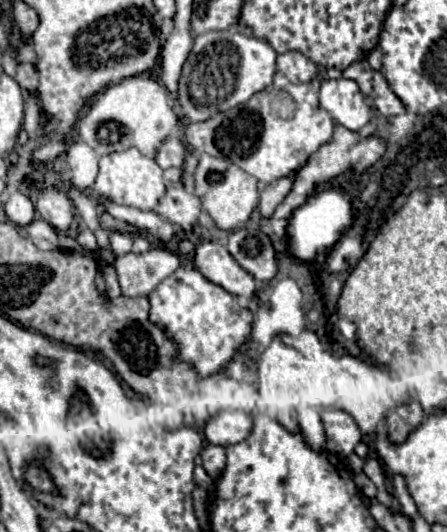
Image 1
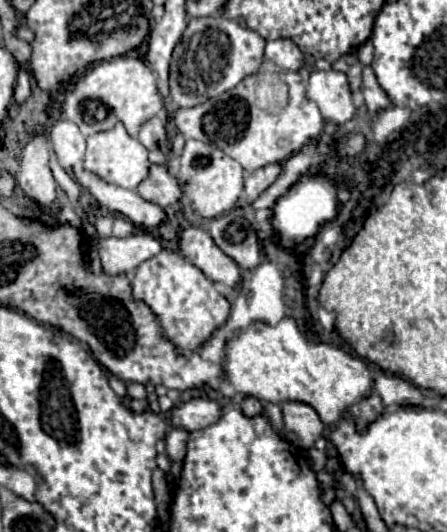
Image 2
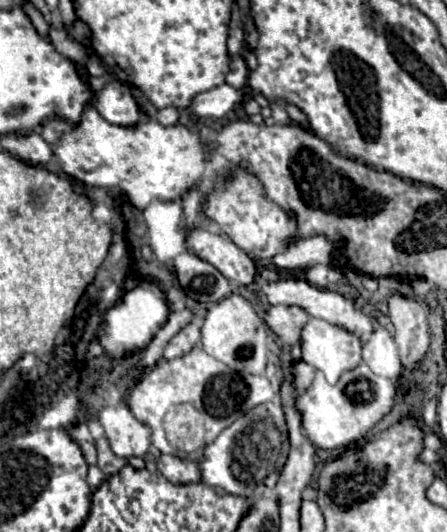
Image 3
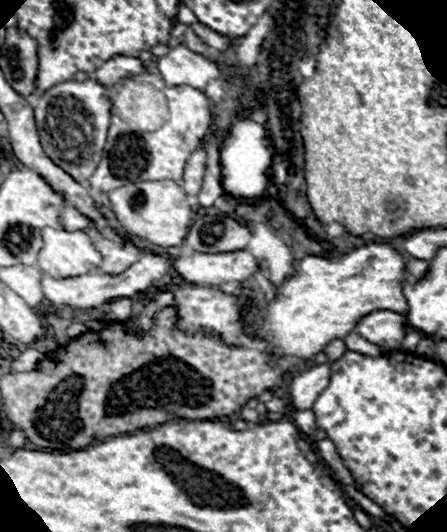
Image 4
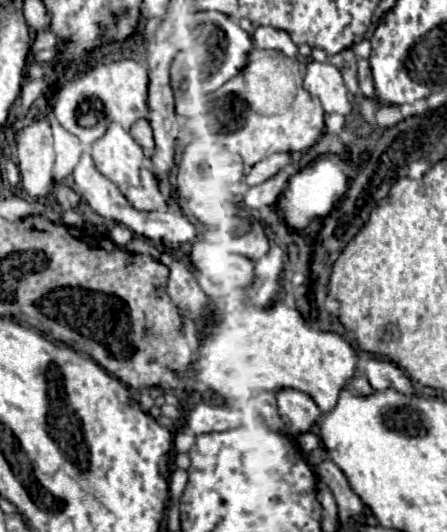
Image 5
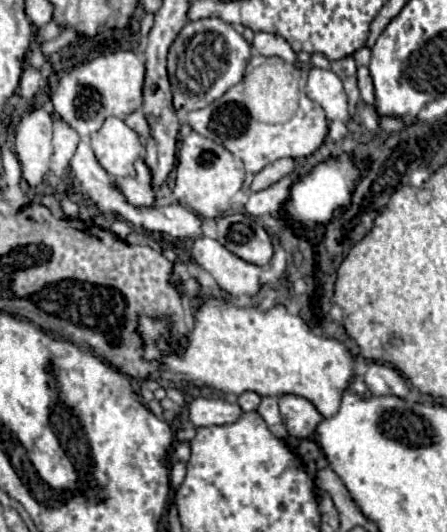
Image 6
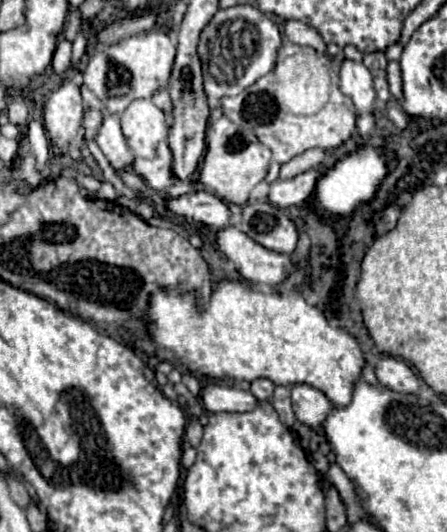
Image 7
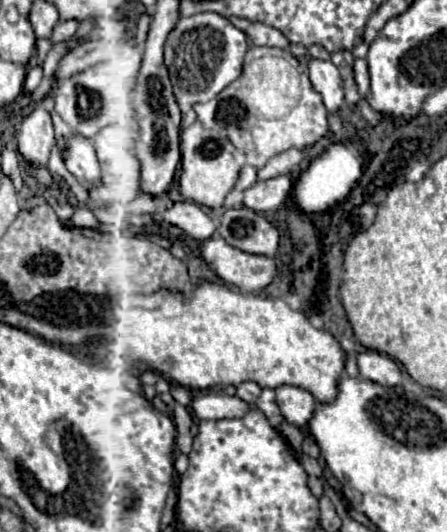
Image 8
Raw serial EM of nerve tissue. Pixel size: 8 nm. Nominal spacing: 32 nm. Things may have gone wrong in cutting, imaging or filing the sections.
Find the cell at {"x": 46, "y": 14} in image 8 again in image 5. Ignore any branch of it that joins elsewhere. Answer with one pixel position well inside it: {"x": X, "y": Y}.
{"x": 35, "y": 13}

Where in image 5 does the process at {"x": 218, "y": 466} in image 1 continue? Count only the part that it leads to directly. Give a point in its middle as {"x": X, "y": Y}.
{"x": 182, "y": 442}

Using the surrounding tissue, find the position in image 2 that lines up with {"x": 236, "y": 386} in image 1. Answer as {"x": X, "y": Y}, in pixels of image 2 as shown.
{"x": 211, "y": 369}

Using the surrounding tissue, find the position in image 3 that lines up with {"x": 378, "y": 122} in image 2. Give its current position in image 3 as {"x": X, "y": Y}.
{"x": 74, "y": 411}

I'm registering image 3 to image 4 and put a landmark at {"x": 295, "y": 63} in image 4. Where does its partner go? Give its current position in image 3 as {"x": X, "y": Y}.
{"x": 34, "y": 373}

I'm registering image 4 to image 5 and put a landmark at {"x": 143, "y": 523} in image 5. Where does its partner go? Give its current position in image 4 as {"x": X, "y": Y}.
{"x": 332, "y": 506}

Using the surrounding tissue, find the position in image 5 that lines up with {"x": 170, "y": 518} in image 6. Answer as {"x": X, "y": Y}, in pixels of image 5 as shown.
{"x": 171, "y": 525}

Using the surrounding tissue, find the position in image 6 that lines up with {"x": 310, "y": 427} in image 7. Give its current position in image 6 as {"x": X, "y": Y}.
{"x": 299, "y": 435}

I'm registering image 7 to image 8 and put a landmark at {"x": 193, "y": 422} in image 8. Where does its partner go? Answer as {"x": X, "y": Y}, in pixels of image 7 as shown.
{"x": 204, "y": 415}

